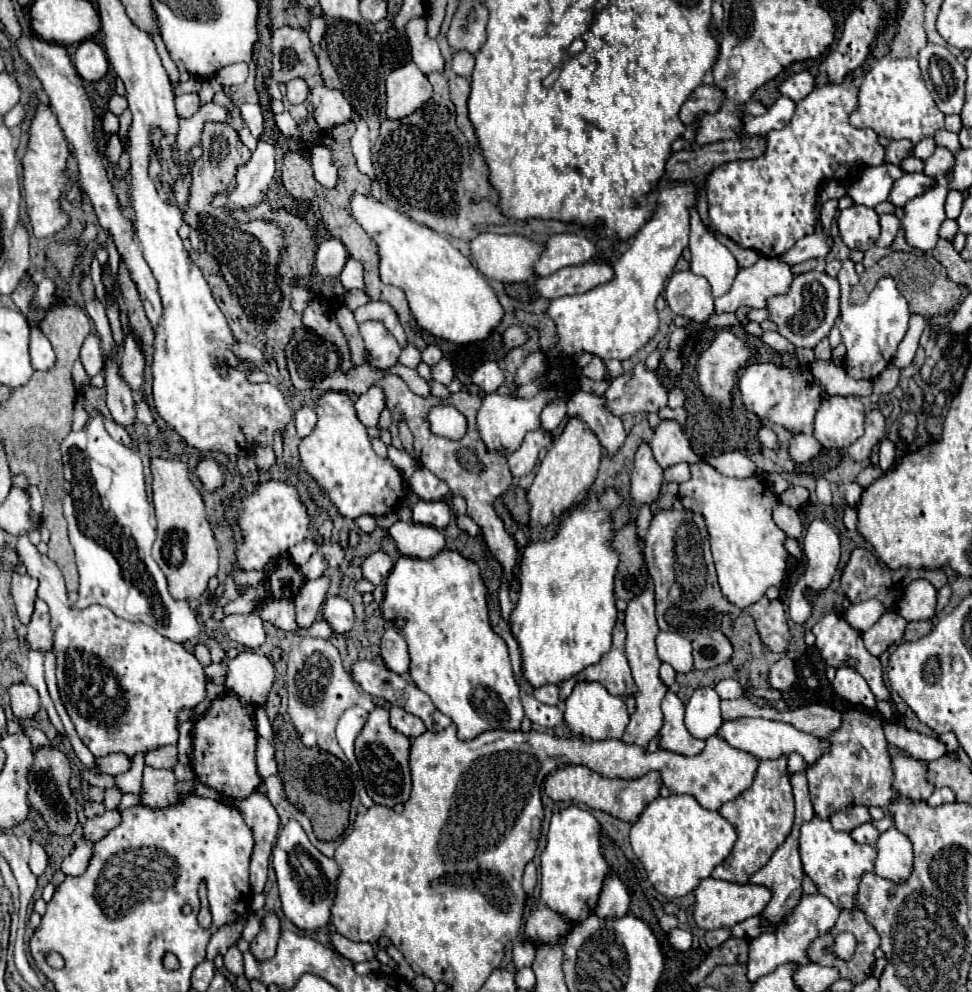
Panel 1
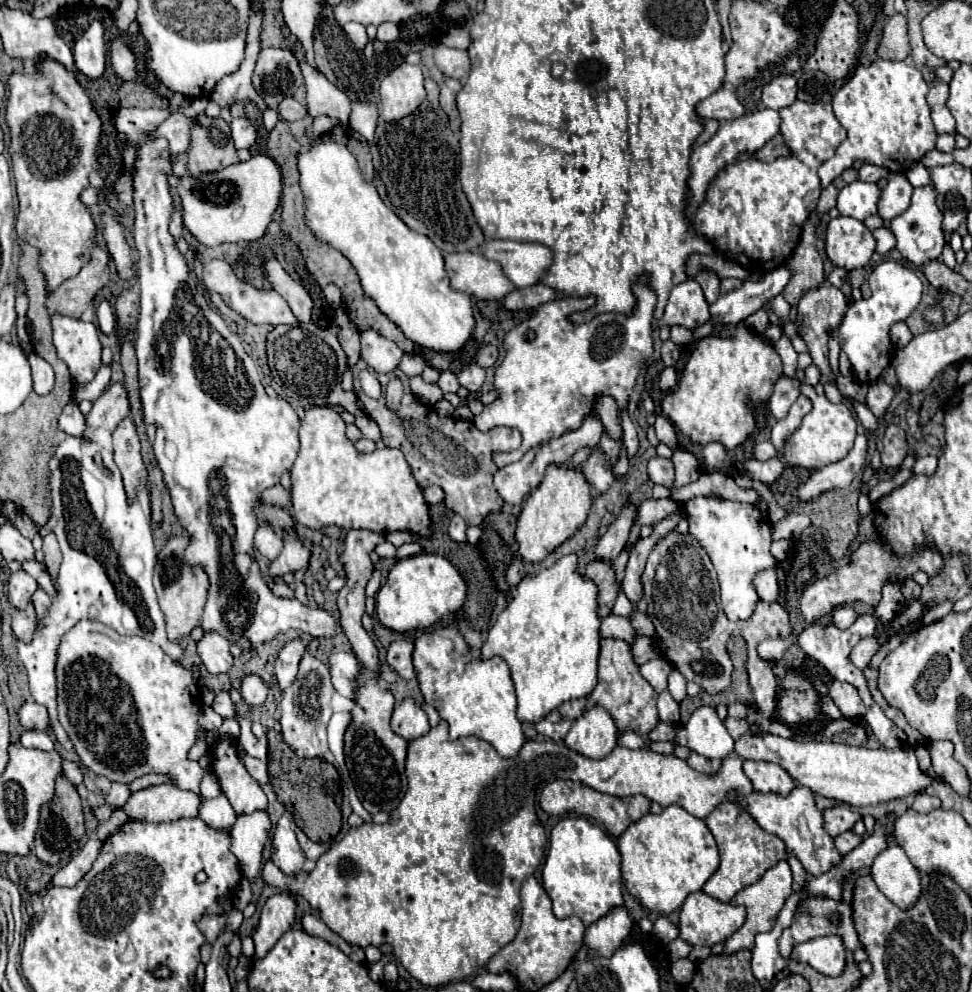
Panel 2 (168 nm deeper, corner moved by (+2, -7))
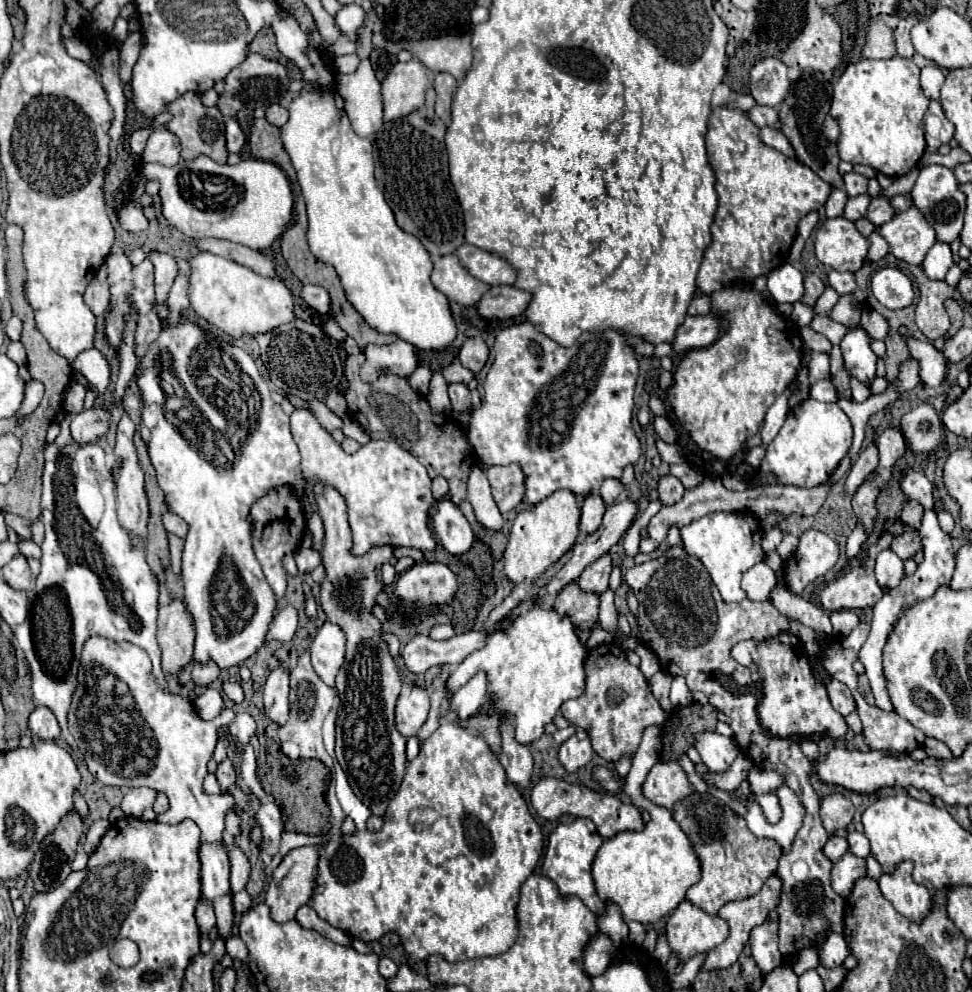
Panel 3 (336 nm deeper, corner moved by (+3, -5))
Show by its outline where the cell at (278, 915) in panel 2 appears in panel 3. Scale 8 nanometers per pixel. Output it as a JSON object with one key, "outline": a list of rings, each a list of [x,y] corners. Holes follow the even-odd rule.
{"outline":[[[307,845],[307,847],[297,847],[295,851],[289,851],[281,865],[273,871],[269,889],[265,895],[265,903],[271,907],[271,917],[277,923],[285,923],[295,919],[295,913],[301,905],[305,905],[315,889],[315,875],[317,875],[317,861],[319,861],[319,851],[321,845]]]}

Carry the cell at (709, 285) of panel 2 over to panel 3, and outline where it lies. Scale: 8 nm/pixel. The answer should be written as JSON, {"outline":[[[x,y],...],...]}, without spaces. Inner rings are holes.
{"outline":[[[697,295],[687,309],[687,315],[709,315],[709,313],[711,313],[711,301],[707,295]]]}

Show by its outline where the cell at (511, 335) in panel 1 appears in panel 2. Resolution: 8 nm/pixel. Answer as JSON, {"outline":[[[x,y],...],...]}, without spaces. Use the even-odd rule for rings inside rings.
{"outline":[[[484,345],[484,347],[478,351],[478,355],[476,355],[476,363],[478,363],[480,367],[484,367],[484,369],[492,367],[492,365],[496,363],[496,359],[498,359],[498,347],[496,347],[496,345]]]}

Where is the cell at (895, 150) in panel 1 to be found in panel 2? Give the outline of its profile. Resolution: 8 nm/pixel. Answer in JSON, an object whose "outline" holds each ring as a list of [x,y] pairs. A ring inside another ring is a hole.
{"outline":[[[866,163],[866,165],[862,165],[860,167],[860,181],[872,181],[872,183],[876,183],[876,181],[880,181],[882,177],[886,177],[888,175],[888,169],[884,169],[884,167],[880,167],[880,165],[872,165],[872,163]]]}

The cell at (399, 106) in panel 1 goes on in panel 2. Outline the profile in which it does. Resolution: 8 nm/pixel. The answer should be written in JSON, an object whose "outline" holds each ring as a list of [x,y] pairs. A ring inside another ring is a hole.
{"outline":[[[402,63],[380,83],[380,111],[384,121],[398,121],[424,101],[424,77],[418,65]]]}

